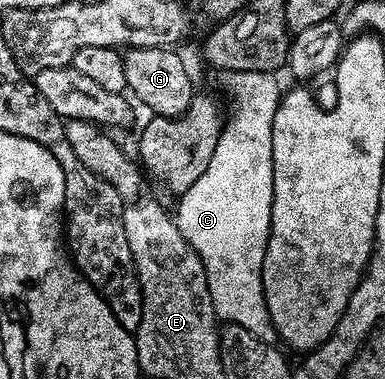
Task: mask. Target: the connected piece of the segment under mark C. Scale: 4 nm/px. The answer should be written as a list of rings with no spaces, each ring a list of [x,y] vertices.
[[[229,71],[223,76],[232,112],[227,112],[218,145],[210,165],[186,193],[179,196],[180,203],[174,210],[176,228],[198,253],[206,269],[212,307],[225,324],[233,323],[258,337],[263,343],[275,344],[278,336],[264,296],[262,269],[272,224],[272,125],[274,113],[280,104],[282,86],[275,74],[266,71]]]

